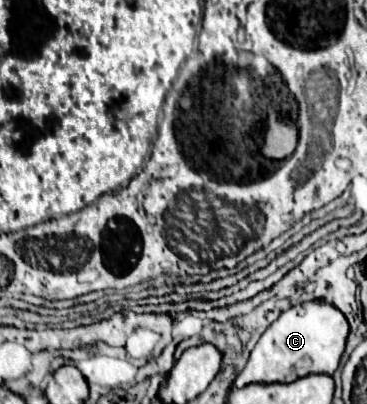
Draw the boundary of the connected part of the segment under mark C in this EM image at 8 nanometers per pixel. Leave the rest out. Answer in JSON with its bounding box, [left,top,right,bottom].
[231,302,347,388]

